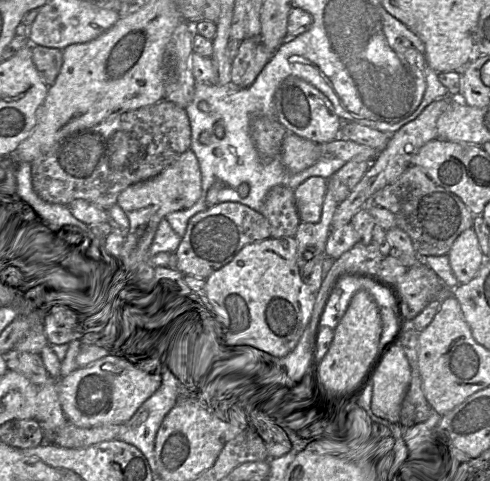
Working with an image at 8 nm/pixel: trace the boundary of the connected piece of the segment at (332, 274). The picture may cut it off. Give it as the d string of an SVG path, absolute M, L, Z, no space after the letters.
M356 243L350 250L334 260L332 267L325 275L322 285L316 294L311 320L303 334L308 336L309 346L312 338L320 328L320 319L338 279L348 274L377 276L378 267L384 256L373 244Z

